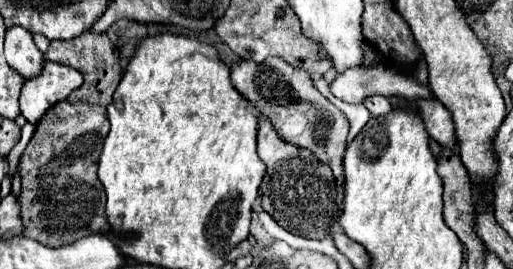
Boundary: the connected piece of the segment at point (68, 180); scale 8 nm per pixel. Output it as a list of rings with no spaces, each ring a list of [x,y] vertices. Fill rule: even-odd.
[[[83,32],[65,42],[51,42],[49,62],[61,62],[81,70],[85,80],[67,100],[53,106],[35,126],[35,134],[21,154],[21,196],[25,232],[23,236],[45,246],[65,246],[95,232],[107,232],[105,192],[97,178],[97,160],[109,132],[107,106],[121,80],[119,52],[107,34]]]

